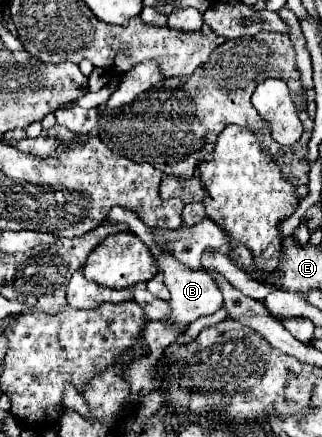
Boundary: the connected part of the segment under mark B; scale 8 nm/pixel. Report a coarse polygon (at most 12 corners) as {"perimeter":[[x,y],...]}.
{"perimeter":[[156,256],[170,290],[166,324],[190,324],[220,310],[206,270]]}

